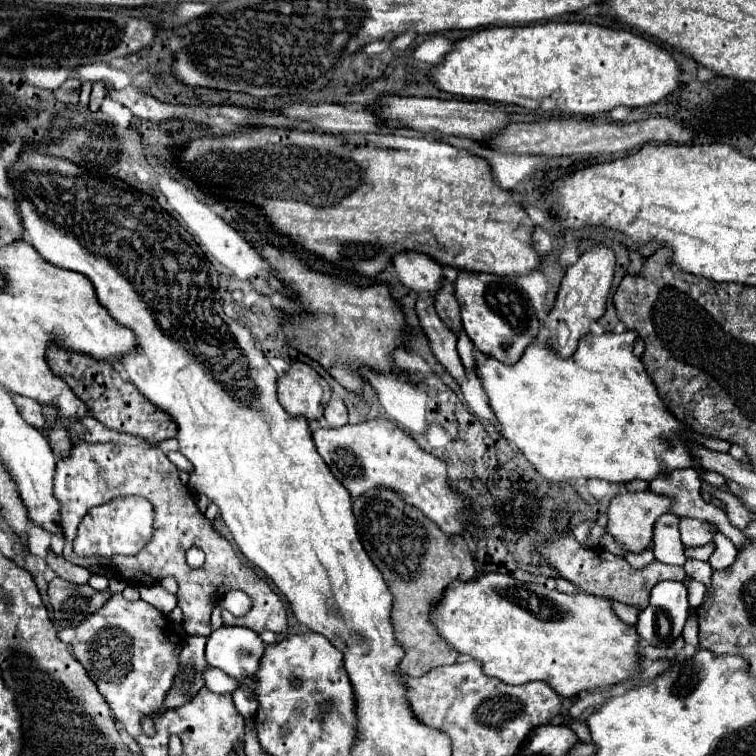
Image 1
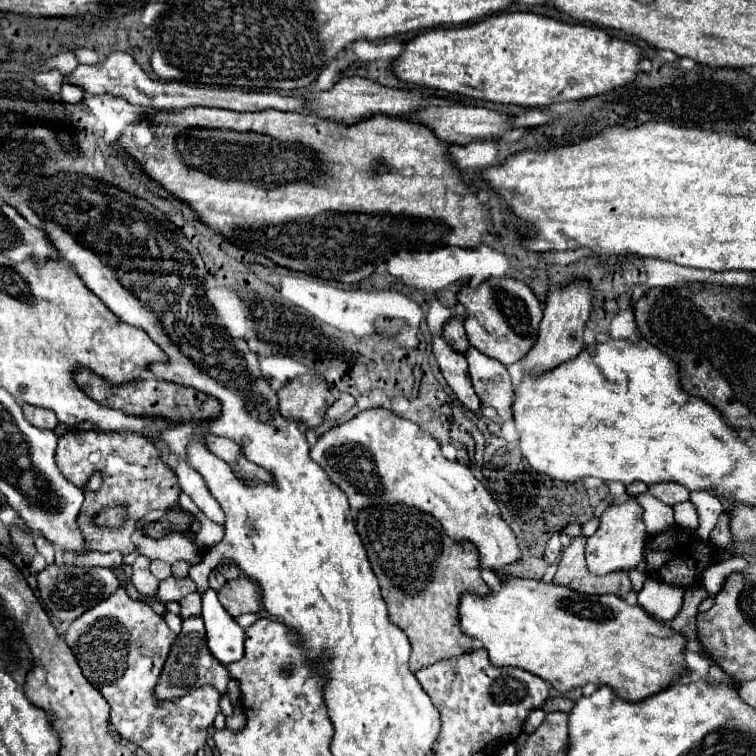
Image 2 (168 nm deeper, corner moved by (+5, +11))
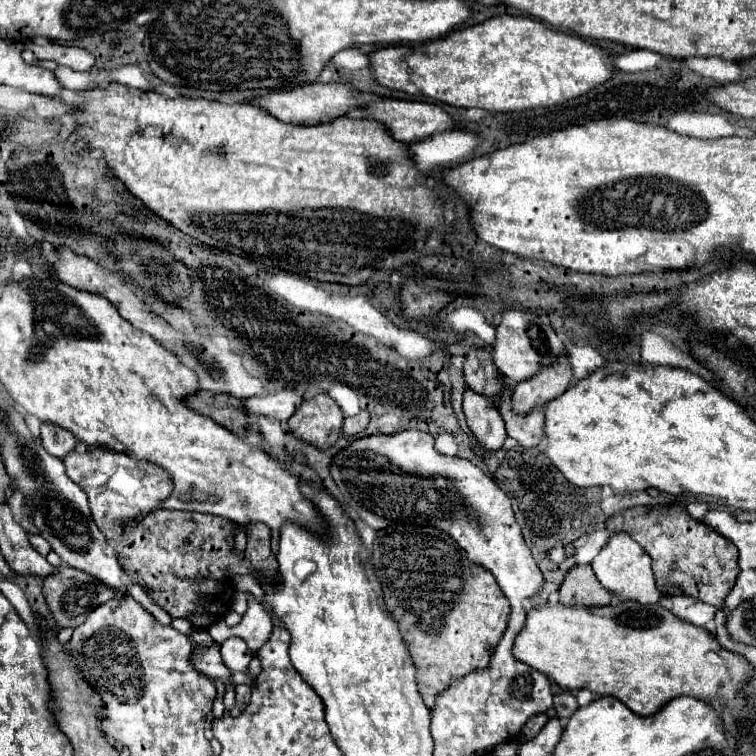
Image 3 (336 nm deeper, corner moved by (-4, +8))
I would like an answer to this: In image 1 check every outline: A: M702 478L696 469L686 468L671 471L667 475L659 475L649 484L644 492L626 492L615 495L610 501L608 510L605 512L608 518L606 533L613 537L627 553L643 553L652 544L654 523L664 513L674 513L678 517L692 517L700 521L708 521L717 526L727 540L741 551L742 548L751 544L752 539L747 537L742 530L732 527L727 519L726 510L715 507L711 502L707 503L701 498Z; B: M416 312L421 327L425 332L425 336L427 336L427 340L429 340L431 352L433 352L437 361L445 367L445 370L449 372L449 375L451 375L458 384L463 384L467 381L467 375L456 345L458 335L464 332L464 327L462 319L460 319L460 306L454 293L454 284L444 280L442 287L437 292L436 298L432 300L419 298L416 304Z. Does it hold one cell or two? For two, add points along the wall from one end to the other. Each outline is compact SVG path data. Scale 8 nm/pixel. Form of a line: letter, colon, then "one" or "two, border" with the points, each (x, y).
A: two, border (648, 490), (656, 494), (665, 495), (670, 500), (669, 511)
B: two, border (433, 299), (433, 306), (438, 316), (457, 336)

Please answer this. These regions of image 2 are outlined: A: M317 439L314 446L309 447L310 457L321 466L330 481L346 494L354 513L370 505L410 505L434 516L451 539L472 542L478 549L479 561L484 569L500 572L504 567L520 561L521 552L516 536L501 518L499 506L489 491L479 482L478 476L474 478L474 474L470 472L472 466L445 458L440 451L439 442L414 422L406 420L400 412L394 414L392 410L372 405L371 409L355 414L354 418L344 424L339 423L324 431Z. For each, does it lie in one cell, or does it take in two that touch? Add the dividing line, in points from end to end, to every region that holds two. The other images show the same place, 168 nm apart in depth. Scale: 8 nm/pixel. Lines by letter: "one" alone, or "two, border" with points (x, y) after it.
A: one

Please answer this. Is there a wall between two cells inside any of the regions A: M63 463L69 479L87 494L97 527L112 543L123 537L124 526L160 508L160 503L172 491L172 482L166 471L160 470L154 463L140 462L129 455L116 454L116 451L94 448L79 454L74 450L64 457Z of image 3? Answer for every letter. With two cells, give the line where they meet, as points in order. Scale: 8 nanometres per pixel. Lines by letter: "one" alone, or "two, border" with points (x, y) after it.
A: one

